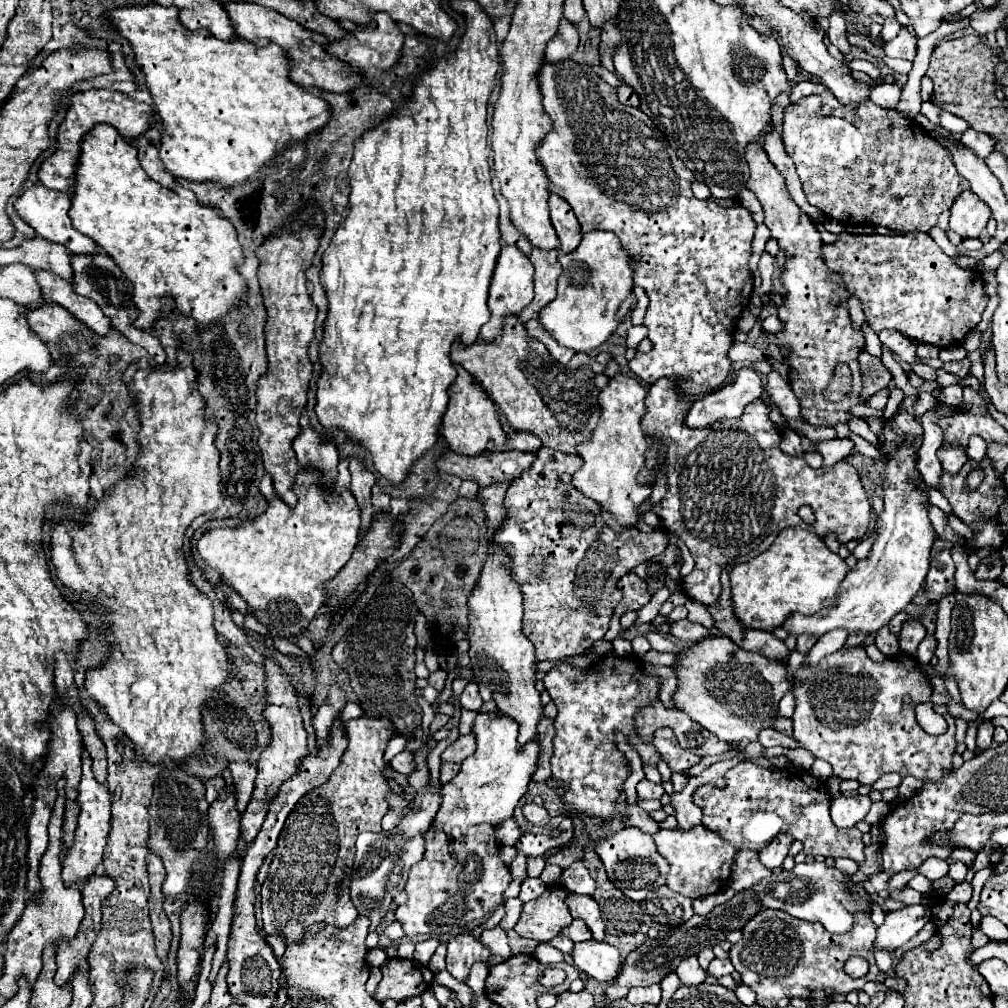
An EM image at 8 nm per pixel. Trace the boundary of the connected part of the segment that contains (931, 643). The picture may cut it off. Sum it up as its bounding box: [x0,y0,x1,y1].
[918,634,936,664]

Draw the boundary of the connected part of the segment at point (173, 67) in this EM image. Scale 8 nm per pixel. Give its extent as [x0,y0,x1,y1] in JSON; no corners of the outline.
[108,4,332,188]

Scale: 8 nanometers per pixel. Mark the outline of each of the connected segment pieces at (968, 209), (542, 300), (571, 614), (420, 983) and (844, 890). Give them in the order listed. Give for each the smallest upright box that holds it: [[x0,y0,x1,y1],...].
[[950,190,990,238],[518,248,560,324],[492,446,668,660],[374,958,434,1002],[754,862,872,934]]

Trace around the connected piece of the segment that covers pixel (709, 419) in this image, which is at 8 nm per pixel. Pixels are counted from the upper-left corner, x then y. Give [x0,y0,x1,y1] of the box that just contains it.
[684,368,762,428]

